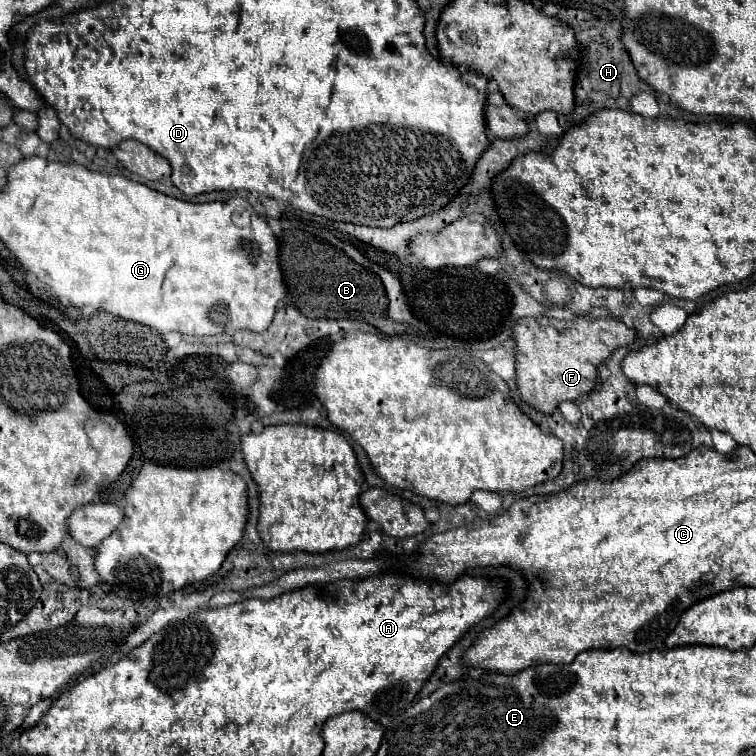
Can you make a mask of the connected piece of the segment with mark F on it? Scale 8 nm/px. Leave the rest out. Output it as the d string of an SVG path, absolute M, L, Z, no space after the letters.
M547 316L525 318L515 328L517 382L523 402L543 414L553 414L565 400L587 398L599 386L599 366L621 346L637 340L637 330L617 318L555 320Z

